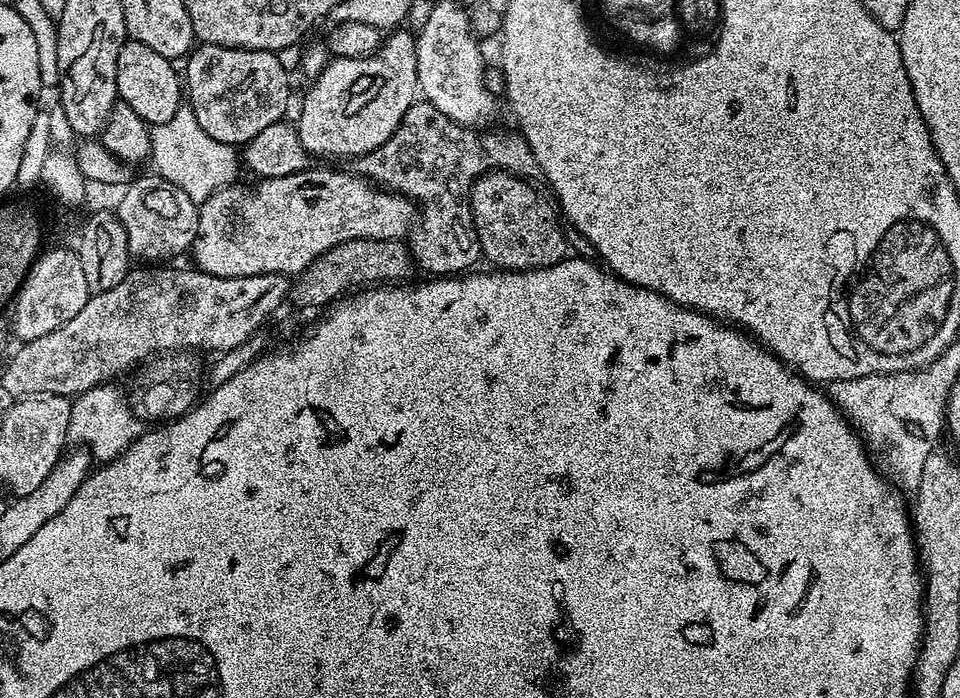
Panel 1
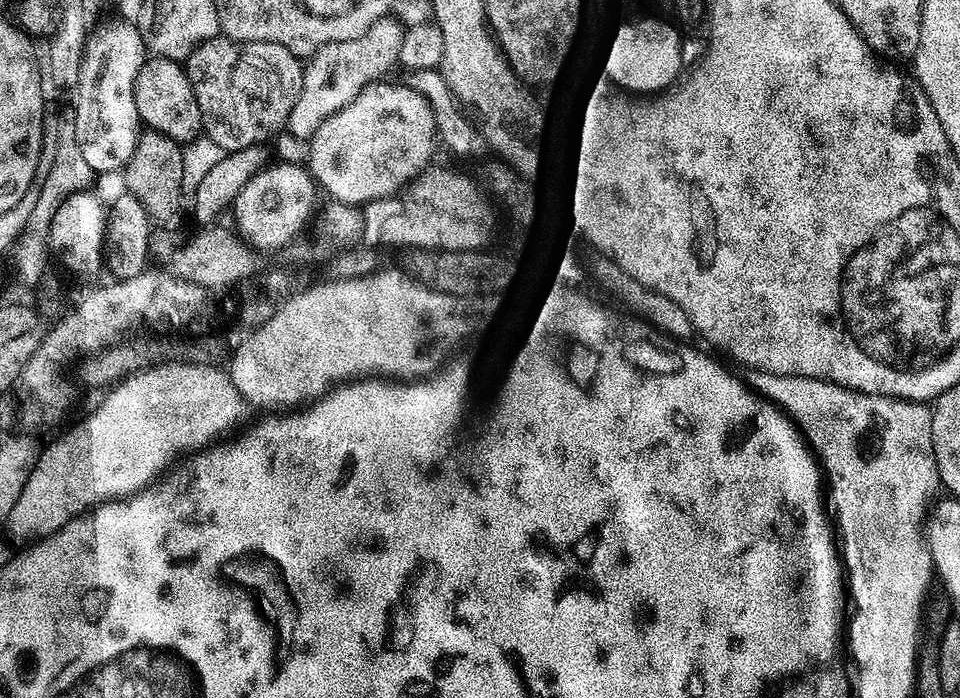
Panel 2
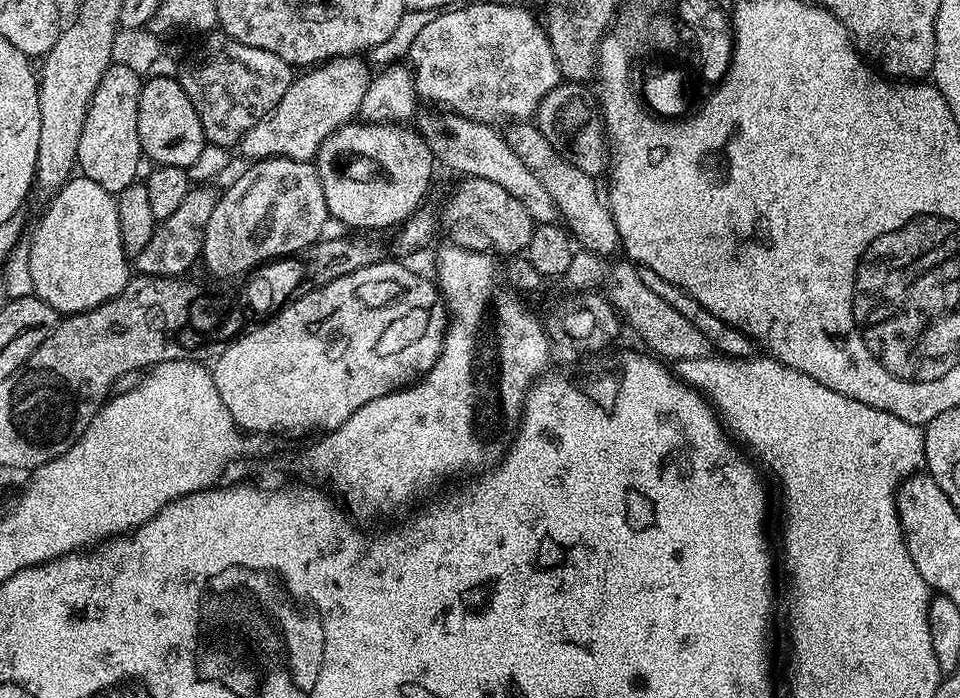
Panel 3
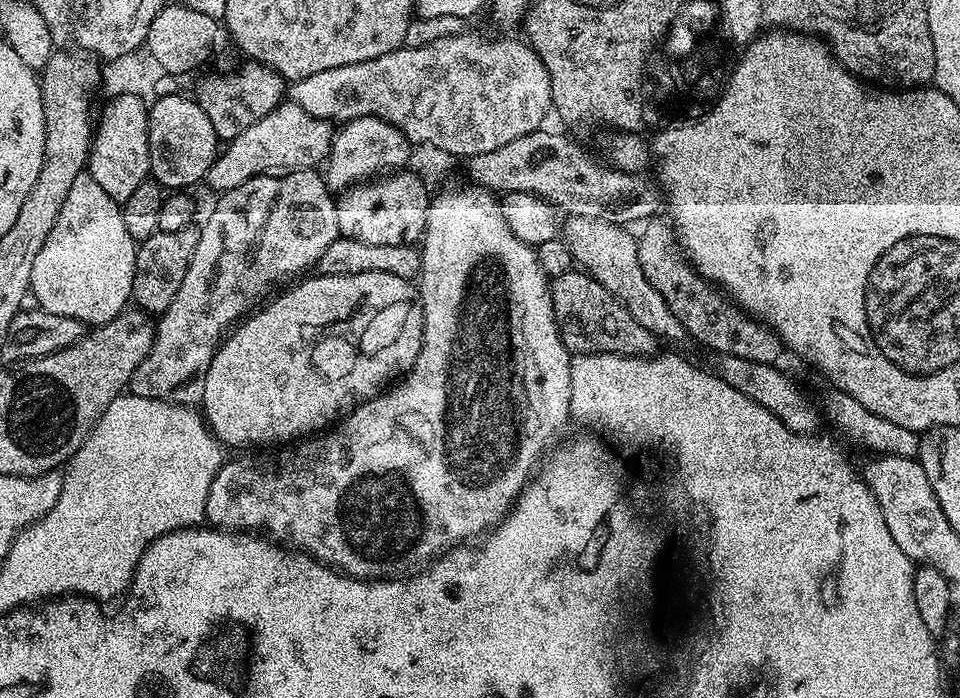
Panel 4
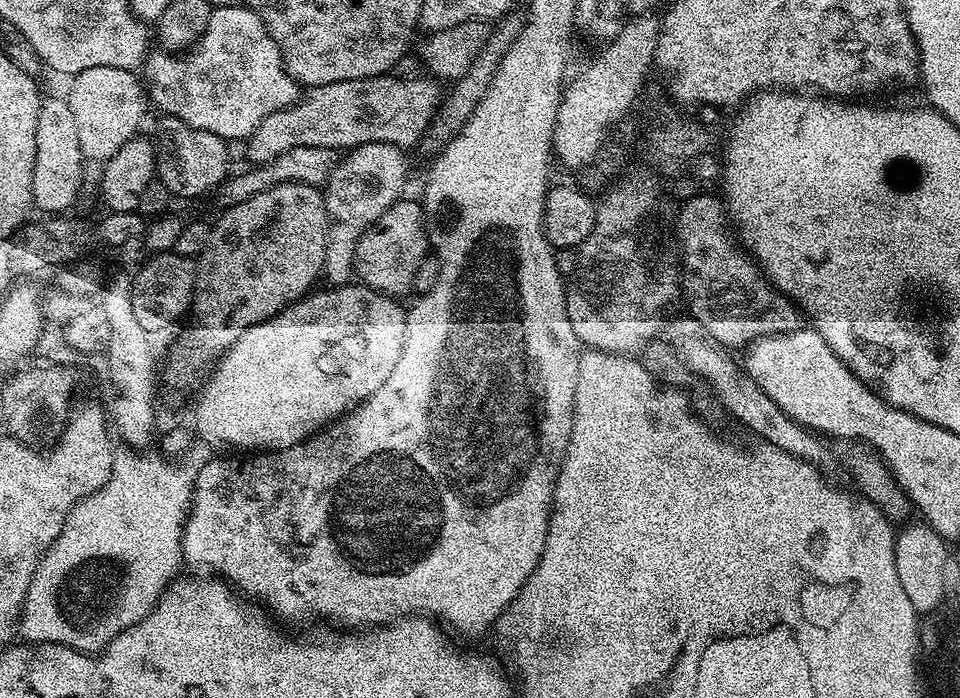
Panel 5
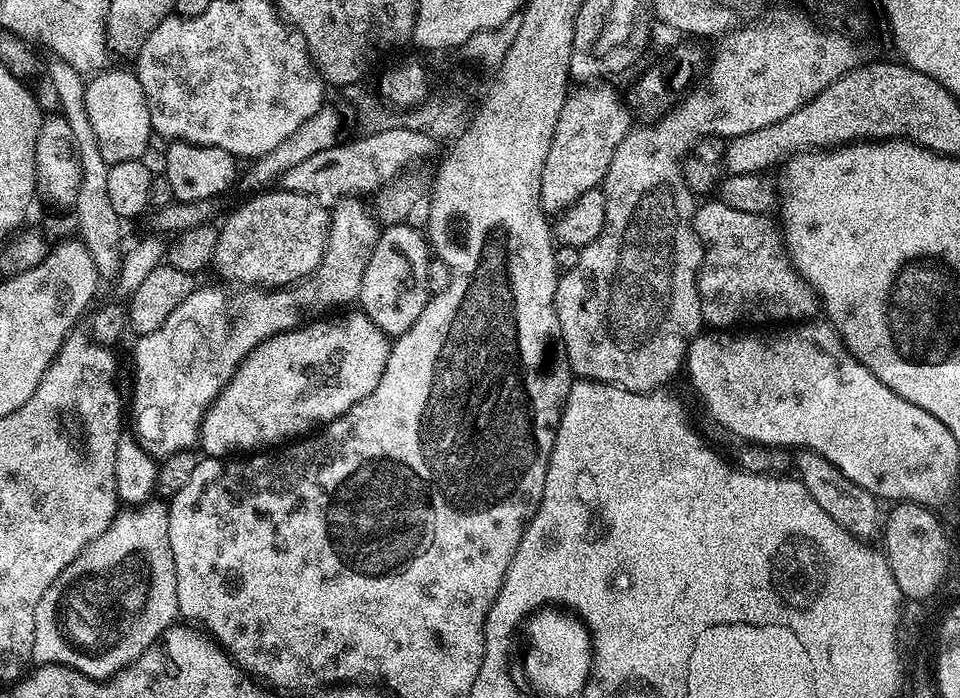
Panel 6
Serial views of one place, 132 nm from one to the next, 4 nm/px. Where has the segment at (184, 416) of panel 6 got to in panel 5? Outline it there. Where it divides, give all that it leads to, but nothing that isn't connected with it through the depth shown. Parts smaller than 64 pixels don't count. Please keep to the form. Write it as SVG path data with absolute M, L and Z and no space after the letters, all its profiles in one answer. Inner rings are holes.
M370 142L357 148L351 149L348 156L339 161L332 169L332 177L328 179L326 187L323 189L324 208L328 211L328 249L324 255L324 266L322 269L323 279L328 279L327 283L332 286L343 286L353 279L354 265L356 263L356 247L362 238L364 231L372 225L390 206L394 206L396 201L405 195L404 183L408 180L408 160L405 149L396 148L386 142Z

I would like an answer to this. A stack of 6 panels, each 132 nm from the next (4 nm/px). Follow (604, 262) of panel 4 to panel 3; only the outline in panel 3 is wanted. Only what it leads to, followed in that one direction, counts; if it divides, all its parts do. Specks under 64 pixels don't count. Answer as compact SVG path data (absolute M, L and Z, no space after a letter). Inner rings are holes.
M428 110L432 112L421 111L416 118L417 131L423 137L429 137L429 132L438 132L440 136L440 148L438 144L438 162L454 171L458 172L461 177L467 178L486 178L486 182L494 182L498 186L502 186L502 190L506 190L510 194L514 194L514 198L518 198L518 202L522 202L522 206L526 206L526 214L530 214L530 218L537 225L555 224L558 220L558 209L554 198L550 198L546 186L542 186L542 182L536 177L535 172L531 172L526 166L526 162L522 162L522 158L518 158L518 154L514 154L514 150L510 150L507 135L500 136L495 127L490 124L481 124L478 121L471 120L468 117L446 113L442 110Z

